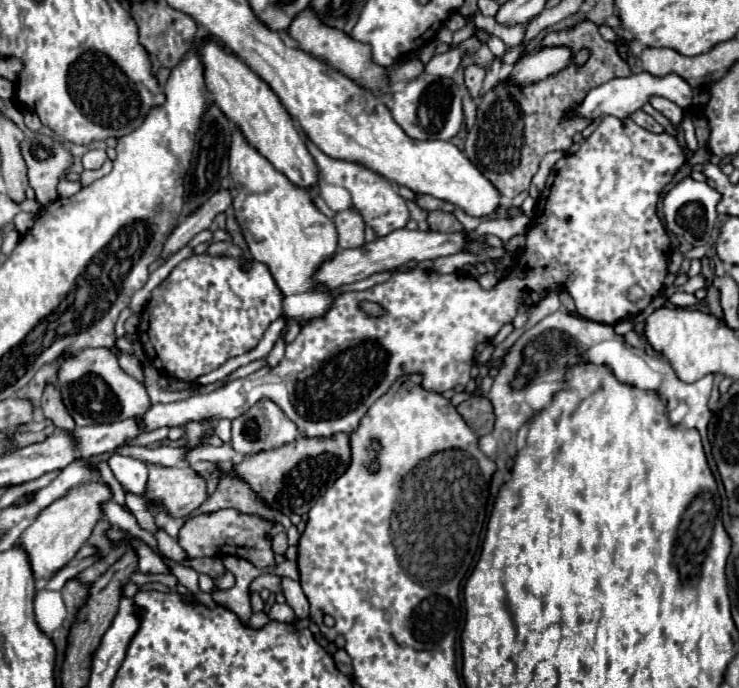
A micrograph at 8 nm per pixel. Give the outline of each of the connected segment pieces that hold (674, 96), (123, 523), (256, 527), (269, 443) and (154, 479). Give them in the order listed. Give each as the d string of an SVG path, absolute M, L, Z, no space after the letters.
M643 71L643 73L633 73L629 77L621 77L621 79L611 79L595 89L591 89L585 97L585 101L571 111L571 115L583 115L587 119L597 119L601 115L615 115L619 119L625 119L629 117L633 111L641 109L651 97L665 97L673 103L677 103L679 107L687 109L691 105L691 97L693 97L693 89L691 85L683 79L683 77L677 77L675 73L669 73L665 77L653 77L651 73Z
M115 501L103 503L103 511L105 511L105 519L107 519L111 525L123 529L123 531L129 533L131 537L139 537L139 539L145 541L155 553L159 553L159 549L157 549L157 547L159 547L159 545L157 545L157 539L139 525L139 521L135 519L135 515L133 515L131 511L125 511L125 509L119 507Z
M219 509L213 513L199 513L199 515L189 517L183 523L177 541L179 541L181 549L185 549L185 553L193 559L235 555L235 557L241 557L241 559L253 563L255 567L263 569L265 565L275 565L275 553L271 549L273 525L275 525L273 521L267 521L259 515L241 513L237 509Z
M261 399L247 413L233 419L229 445L243 457L265 449L277 449L297 439L297 427L269 399Z
M151 465L145 497L167 509L173 517L187 517L209 499L209 493L205 477L191 467Z

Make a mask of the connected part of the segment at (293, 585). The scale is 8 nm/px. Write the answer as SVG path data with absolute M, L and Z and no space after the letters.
M281 577L281 581L283 581L283 595L287 597L287 605L291 605L297 619L305 619L309 615L309 601L307 601L299 581L293 581L289 577Z

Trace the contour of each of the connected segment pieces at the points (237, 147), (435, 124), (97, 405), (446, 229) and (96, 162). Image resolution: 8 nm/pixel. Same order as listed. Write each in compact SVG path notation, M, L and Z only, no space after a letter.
M233 129L233 137L231 137L229 177L231 177L233 189L235 189L233 211L235 211L237 223L241 227L241 233L247 241L249 255L253 259L269 265L279 289L285 295L285 299L283 299L285 317L289 319L289 323L293 323L293 321L307 323L313 317L321 317L333 303L333 295L325 287L317 285L313 275L315 275L317 267L323 261L331 259L337 251L337 229L335 229L333 221L315 207L311 189L301 189L301 187L293 185L281 171L277 171L265 157L261 157L261 153L255 147L251 147L247 143L247 139L243 137L243 133L239 129Z
M417 77L407 87L393 95L393 119L413 139L453 139L463 125L461 91L453 79L445 77Z
M83 349L65 359L59 379L55 383L63 395L63 401L75 419L75 425L101 425L113 421L125 421L139 417L151 407L151 399L143 383L133 381L121 367L115 351L109 349Z
M429 211L427 213L427 223L431 231L441 231L441 233L467 233L463 225L455 219L453 213L445 211Z
M91 149L83 155L83 167L85 169L99 169L107 161L105 149Z

